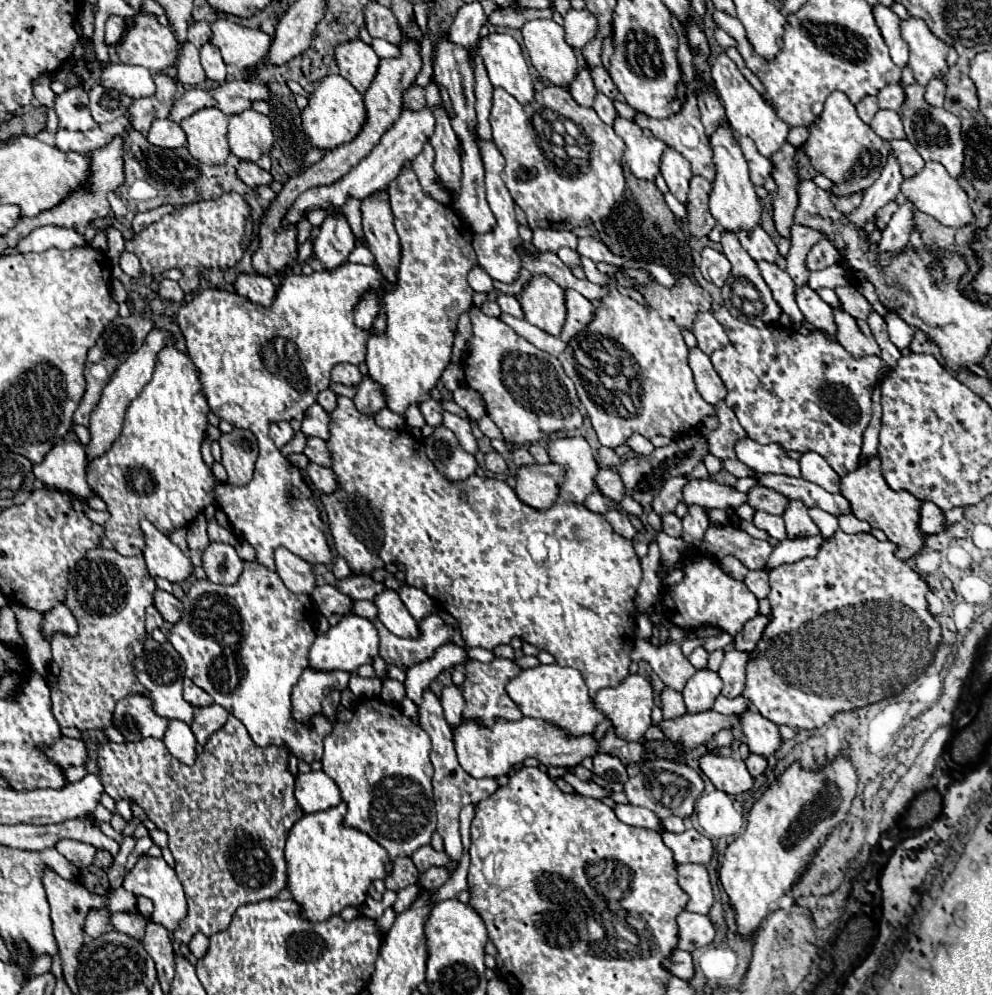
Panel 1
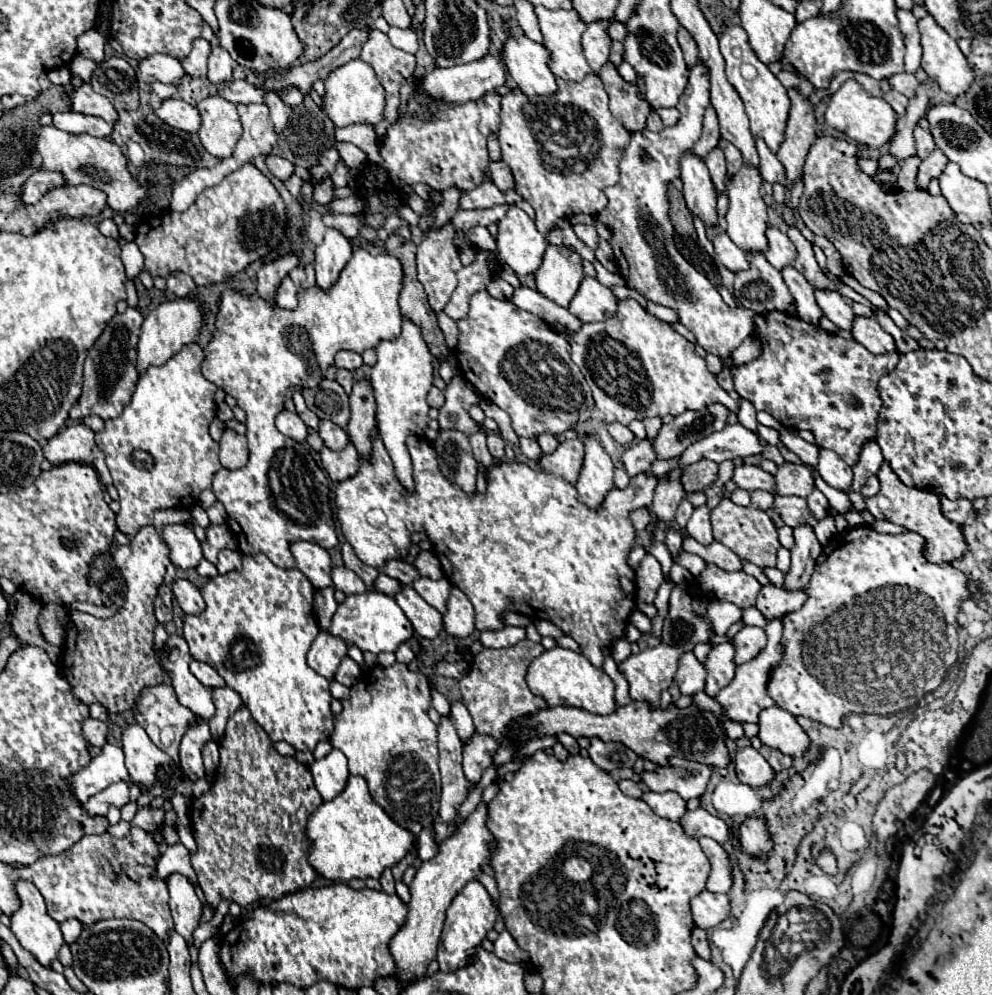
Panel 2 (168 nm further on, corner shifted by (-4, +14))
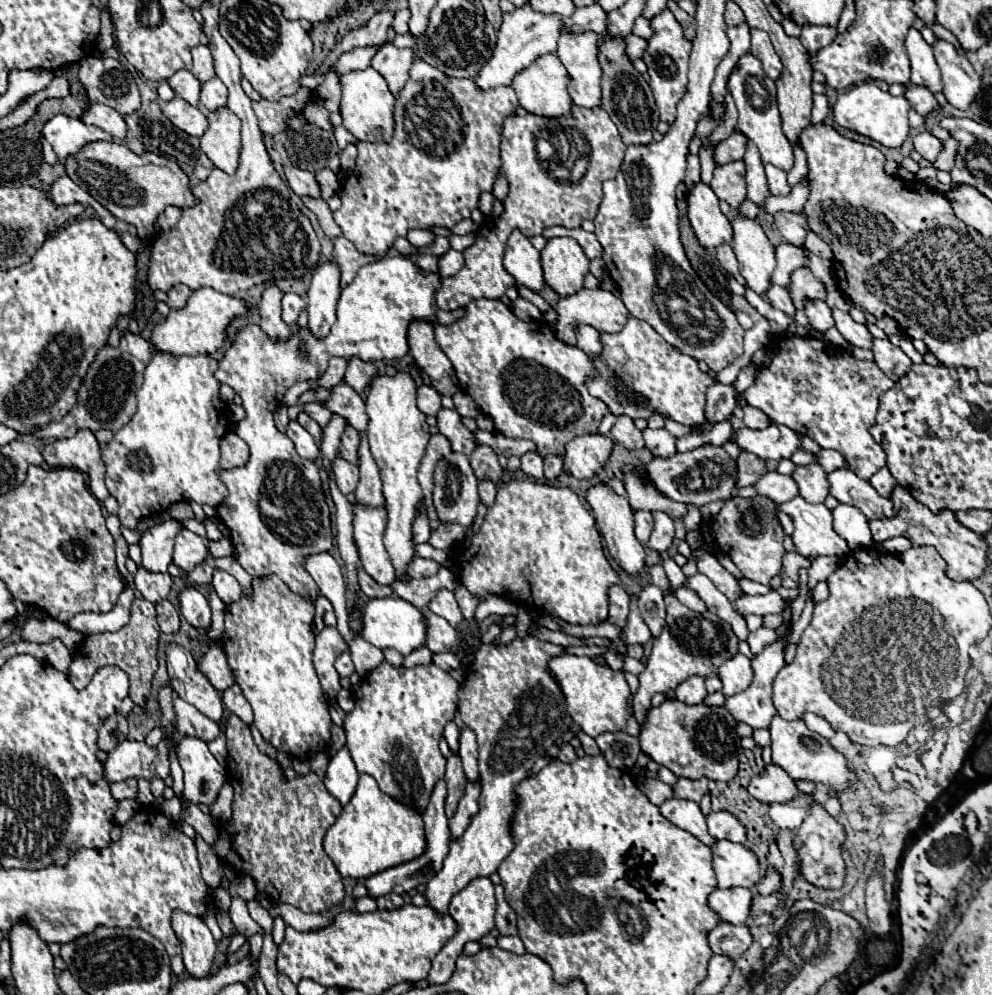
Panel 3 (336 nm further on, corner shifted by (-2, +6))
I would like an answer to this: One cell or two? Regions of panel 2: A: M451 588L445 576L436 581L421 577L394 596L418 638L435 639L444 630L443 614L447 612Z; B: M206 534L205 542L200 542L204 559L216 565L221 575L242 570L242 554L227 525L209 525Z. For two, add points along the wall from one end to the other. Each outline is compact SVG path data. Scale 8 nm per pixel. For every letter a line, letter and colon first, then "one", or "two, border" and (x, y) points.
A: two, border (411, 586), (427, 601), (442, 614)
B: two, border (237, 550), (227, 547), (223, 548), (217, 554), (216, 564)

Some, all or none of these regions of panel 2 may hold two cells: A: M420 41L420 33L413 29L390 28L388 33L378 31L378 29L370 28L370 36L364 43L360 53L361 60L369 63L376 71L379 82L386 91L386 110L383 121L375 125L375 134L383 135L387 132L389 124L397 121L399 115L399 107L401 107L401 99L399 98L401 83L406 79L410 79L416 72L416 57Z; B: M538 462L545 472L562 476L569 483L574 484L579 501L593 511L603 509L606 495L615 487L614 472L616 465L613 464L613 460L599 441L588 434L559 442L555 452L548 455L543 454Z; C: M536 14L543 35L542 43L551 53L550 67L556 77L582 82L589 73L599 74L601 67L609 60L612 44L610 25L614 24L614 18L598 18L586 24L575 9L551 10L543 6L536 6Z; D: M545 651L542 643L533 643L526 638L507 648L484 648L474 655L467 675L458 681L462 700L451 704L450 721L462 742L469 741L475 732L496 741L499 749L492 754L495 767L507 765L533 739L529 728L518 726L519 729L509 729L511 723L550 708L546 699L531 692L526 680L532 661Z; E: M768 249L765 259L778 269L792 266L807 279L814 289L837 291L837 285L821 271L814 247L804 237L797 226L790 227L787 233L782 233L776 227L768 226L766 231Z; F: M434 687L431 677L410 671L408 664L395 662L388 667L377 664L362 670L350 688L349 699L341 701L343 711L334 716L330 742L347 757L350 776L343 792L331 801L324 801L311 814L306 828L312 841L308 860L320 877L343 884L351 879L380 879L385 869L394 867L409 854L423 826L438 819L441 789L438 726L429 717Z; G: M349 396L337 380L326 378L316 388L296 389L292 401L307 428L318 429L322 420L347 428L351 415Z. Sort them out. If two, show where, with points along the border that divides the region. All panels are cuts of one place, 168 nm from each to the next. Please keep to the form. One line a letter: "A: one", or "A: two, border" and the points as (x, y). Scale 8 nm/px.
A: two, border (386, 33), (395, 46), (414, 55)
B: two, border (582, 435), (584, 457), (575, 484)
C: two, border (587, 24), (581, 36), (581, 45), (584, 57), (592, 71)
D: two, border (462, 700), (461, 702), (470, 714), (476, 731)
E: two, border (786, 233), (797, 252), (792, 266)
F: two, border (350, 776), (352, 774), (359, 774), (366, 781), (372, 798), (392, 818), (415, 835)
G: two, border (300, 389), (299, 392), (304, 402), (321, 420)

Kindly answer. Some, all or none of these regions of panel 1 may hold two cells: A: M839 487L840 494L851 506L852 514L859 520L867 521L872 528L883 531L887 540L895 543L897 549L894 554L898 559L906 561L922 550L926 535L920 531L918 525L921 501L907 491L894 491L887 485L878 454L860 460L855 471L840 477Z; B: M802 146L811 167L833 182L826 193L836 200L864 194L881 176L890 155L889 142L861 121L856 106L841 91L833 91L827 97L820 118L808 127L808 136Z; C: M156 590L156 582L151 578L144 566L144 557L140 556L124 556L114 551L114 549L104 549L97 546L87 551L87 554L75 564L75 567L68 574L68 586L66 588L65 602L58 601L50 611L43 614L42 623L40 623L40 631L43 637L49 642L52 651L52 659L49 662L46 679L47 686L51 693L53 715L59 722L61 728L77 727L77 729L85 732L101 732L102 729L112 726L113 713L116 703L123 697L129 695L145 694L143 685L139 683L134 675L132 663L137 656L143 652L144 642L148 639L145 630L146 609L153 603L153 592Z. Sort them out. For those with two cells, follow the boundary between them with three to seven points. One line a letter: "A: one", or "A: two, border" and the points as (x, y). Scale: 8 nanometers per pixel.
A: one
B: one
C: two, border (64, 602), (76, 623), (77, 633), (74, 637), (67, 637), (57, 633), (49, 643)

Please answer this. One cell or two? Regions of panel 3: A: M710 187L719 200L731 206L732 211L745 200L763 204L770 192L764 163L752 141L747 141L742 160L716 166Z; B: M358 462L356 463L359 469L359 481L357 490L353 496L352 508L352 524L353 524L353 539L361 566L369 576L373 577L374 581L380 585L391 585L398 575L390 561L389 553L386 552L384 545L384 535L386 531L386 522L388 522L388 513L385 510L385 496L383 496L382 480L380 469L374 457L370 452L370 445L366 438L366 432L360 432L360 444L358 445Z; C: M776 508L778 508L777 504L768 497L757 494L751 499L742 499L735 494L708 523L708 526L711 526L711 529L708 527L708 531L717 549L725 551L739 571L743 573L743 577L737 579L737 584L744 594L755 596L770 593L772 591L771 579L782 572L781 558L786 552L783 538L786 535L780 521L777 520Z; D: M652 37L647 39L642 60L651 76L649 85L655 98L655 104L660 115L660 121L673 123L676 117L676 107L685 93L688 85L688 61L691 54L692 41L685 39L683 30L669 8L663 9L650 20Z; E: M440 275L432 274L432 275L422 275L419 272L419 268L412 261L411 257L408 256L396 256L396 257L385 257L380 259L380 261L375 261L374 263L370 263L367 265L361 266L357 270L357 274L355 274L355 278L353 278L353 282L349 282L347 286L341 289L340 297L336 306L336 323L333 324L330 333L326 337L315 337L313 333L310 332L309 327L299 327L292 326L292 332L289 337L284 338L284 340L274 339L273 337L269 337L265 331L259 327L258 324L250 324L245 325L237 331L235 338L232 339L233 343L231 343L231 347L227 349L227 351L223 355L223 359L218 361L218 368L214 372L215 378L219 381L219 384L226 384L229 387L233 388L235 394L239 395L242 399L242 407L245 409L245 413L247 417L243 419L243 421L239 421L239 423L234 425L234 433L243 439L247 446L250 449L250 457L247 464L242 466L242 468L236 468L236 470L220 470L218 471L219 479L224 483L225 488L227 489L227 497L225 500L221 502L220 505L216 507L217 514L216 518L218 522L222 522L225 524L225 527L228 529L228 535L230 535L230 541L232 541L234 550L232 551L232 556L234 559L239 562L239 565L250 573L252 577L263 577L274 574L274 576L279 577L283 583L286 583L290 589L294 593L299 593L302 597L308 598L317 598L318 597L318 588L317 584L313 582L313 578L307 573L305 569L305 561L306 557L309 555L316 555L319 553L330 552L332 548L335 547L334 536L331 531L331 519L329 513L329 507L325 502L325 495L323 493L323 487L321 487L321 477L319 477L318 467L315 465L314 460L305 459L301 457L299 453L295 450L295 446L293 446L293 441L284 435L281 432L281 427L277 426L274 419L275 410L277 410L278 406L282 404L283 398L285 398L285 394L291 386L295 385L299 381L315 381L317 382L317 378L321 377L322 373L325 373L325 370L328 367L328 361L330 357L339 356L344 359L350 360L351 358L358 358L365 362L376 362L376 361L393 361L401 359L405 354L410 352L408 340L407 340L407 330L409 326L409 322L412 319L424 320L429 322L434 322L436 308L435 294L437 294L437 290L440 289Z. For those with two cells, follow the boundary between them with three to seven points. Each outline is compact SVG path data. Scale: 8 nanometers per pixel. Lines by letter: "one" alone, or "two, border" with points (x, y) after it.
A: two, border (742, 159), (745, 168), (746, 199)
B: two, border (353, 501), (370, 504), (373, 507), (383, 506)
C: two, border (743, 577), (756, 582), (769, 585)
D: one
E: one

